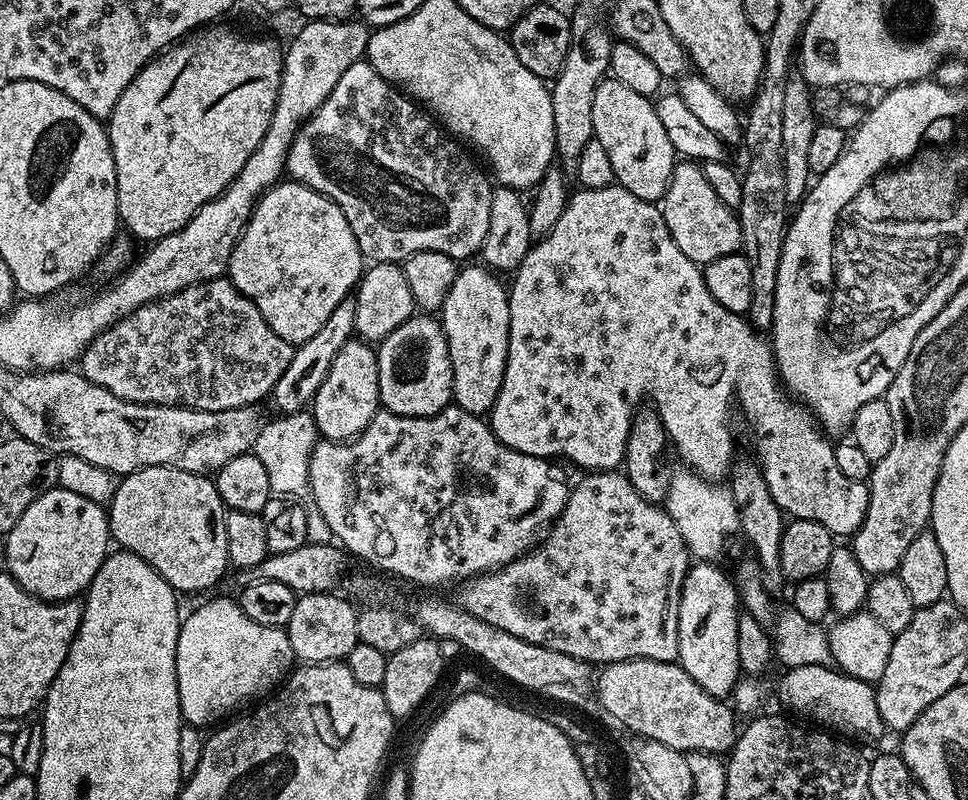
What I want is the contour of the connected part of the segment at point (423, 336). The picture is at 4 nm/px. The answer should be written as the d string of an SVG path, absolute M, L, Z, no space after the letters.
M413 314L398 330L379 341L376 348L380 403L387 411L403 416L433 416L453 403L452 367L446 334L439 319Z

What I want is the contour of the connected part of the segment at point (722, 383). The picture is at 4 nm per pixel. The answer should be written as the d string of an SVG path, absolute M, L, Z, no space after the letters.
M613 182L608 188L580 188L573 191L568 198L568 205L566 210L562 210L562 218L558 218L558 222L554 222L554 230L550 230L548 236L539 237L529 248L526 258L522 258L522 262L516 267L514 275L511 277L512 284L508 288L508 305L510 306L510 334L508 335L508 353L506 354L506 370L502 374L502 386L498 390L498 398L494 402L492 411L490 413L490 427L492 433L499 438L503 444L510 446L514 450L518 450L522 454L530 454L531 456L538 456L541 458L553 458L552 456L561 456L564 460L569 460L572 464L577 464L578 467L584 468L585 473L589 472L610 472L619 469L624 462L624 451L626 450L626 442L630 434L630 426L632 425L632 418L636 415L640 400L647 394L664 423L664 431L668 433L668 439L680 451L680 456L685 460L687 467L696 475L704 477L705 480L713 482L720 482L729 475L730 469L733 467L734 459L732 455L736 452L736 444L732 441L732 428L728 423L732 420L732 395L736 395L736 400L740 403L740 408L744 411L744 420L752 427L752 432L756 435L756 448L760 451L760 460L758 459L758 467L763 472L766 478L766 486L770 490L770 494L774 498L774 502L780 508L780 511L787 514L789 517L798 520L813 520L822 526L826 526L826 530L832 532L833 537L851 538L855 536L856 532L862 526L862 522L866 518L866 510L868 509L868 486L863 480L855 480L854 478L846 478L846 474L842 474L842 470L838 470L838 461L834 458L834 444L833 441L828 441L825 433L814 423L814 417L807 408L801 406L795 399L790 398L789 393L785 391L780 383L780 377L776 370L776 358L772 350L772 345L761 333L757 332L743 315L726 310L726 306L718 306L718 302L714 302L714 294L710 294L710 290L706 290L706 282L704 281L704 273L701 265L695 264L690 258L686 258L686 254L682 254L682 250L678 250L678 242L672 240L670 230L664 221L663 211L653 201L643 200L642 198L634 198L634 194L630 194L630 190L620 187L619 184Z

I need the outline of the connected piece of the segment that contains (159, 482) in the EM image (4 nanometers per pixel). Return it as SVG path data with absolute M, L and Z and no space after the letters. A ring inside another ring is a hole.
M150 466L143 468L137 472L127 473L119 481L117 492L114 494L111 503L106 508L108 514L108 531L111 539L116 540L121 549L125 552L133 552L138 554L138 558L142 558L150 566L154 566L154 570L158 570L158 574L162 574L162 578L166 578L166 582L170 587L175 588L177 593L184 592L204 592L207 588L212 588L224 576L224 571L229 571L228 551L226 550L226 509L222 498L218 494L215 483L207 475L198 472L187 472L186 470L178 470L177 468L167 468L166 466Z

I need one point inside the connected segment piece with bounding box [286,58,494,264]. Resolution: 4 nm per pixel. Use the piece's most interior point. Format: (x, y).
(404, 187)

